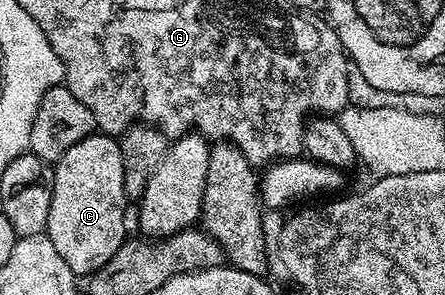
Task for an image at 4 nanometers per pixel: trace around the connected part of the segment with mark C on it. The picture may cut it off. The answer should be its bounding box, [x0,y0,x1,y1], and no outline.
[46,134,128,278]

